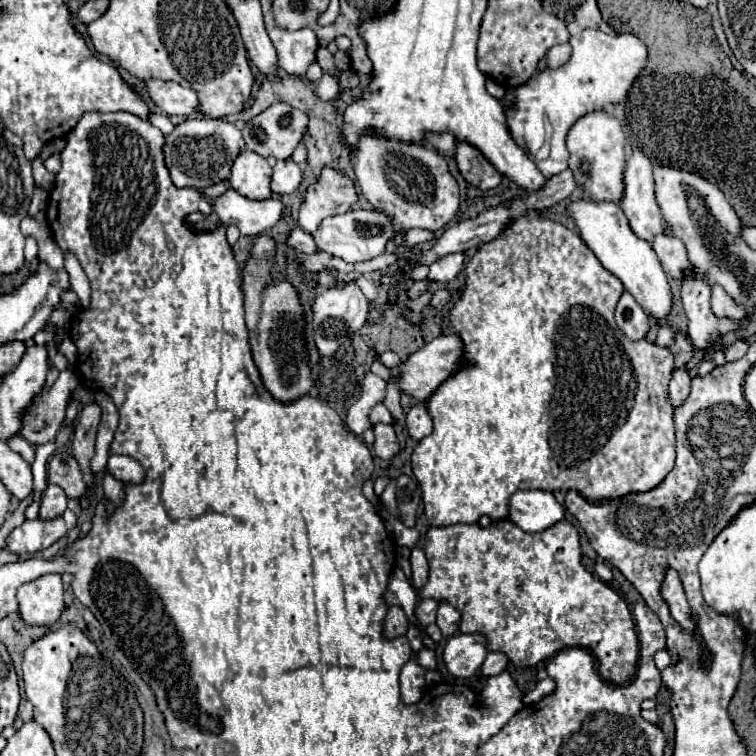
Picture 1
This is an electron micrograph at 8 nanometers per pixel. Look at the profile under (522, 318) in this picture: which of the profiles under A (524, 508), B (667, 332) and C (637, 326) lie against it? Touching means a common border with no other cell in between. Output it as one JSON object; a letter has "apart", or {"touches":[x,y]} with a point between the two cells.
{"A":{"touches":[524,490]},"B":{"touches":[661,346]},"C":{"touches":[619,327]}}

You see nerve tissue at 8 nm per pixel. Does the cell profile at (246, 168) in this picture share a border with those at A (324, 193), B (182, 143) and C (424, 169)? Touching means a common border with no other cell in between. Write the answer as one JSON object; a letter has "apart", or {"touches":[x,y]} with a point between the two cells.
{"A":"apart","B":{"touches":[233,162]},"C":"apart"}

